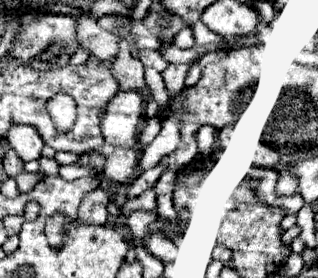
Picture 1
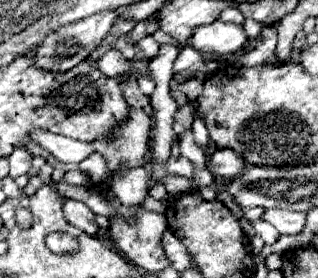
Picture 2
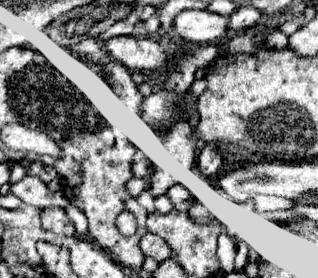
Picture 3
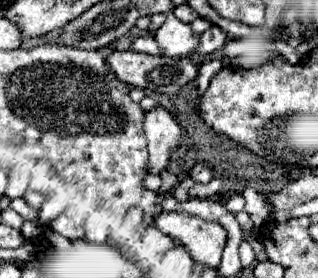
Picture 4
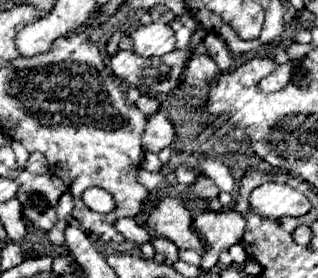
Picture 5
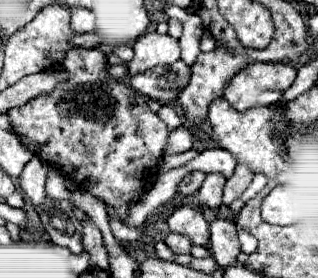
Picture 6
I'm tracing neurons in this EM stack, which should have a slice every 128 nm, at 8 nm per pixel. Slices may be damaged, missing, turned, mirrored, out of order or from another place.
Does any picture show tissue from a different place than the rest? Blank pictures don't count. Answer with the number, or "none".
none

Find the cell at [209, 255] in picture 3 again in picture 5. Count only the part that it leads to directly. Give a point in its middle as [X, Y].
[172, 219]

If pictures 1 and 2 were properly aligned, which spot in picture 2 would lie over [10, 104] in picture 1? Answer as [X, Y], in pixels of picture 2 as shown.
[12, 114]

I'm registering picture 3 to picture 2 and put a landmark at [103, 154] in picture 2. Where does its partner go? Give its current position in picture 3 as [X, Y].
[91, 155]

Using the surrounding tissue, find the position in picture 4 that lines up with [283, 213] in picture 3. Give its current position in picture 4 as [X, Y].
[278, 224]

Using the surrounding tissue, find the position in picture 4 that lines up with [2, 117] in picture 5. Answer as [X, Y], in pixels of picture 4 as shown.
[11, 127]

